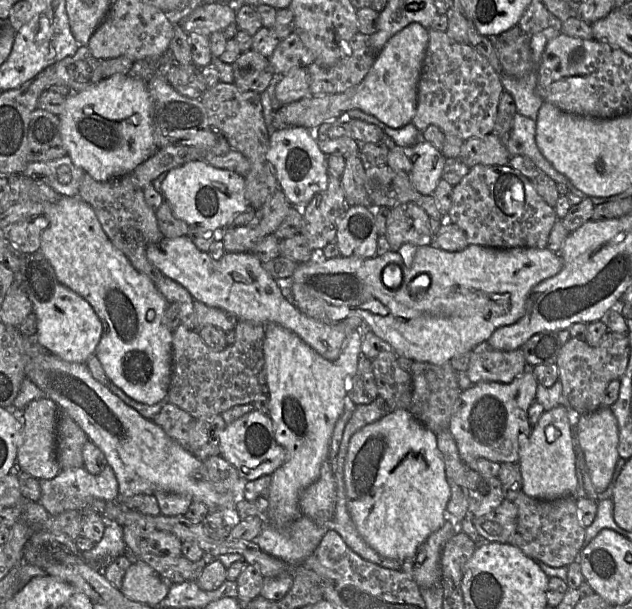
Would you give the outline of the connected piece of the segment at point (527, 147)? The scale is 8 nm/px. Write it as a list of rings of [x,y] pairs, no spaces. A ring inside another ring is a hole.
[[[517,112],[511,130],[501,138],[511,156],[525,155],[529,157],[541,171],[548,174],[556,183],[565,184],[569,191],[580,198],[588,197],[565,175],[556,170],[542,154],[536,143],[536,121]]]

